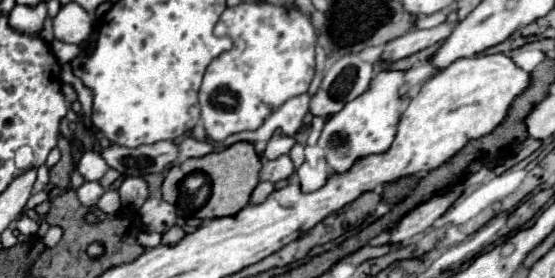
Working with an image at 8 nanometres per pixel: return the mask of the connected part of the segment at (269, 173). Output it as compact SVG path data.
M280 155L278 159L268 159L262 163L262 171L260 171L260 181L280 181L280 179L286 179L294 173L294 165L290 161L288 155Z

